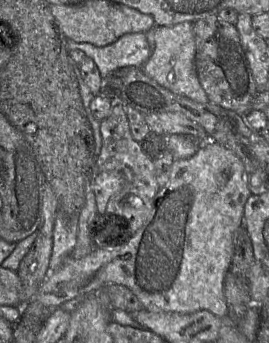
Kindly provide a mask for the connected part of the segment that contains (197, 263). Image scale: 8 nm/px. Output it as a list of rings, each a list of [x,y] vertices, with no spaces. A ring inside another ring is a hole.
[[[208,140],[190,158],[173,161],[168,183],[154,196],[150,213],[139,231],[124,244],[95,248],[81,259],[68,258],[57,270],[50,272],[37,289],[34,299],[48,310],[53,310],[76,297],[97,292],[108,284],[118,284],[130,289],[143,309],[148,311],[189,314],[208,310],[225,318],[228,306],[224,281],[231,268],[234,235],[244,222],[245,204],[251,195],[242,160],[225,146]]]

